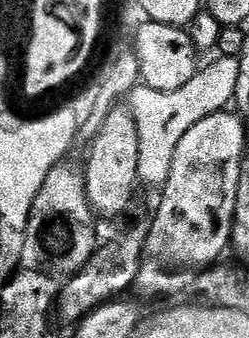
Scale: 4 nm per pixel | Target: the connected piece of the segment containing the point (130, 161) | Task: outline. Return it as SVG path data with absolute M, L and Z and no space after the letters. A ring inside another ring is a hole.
M115 108L89 143L90 155L86 158L86 195L90 208L99 219L118 218L129 206L134 186L139 185L140 140L134 127L134 116L126 108Z

